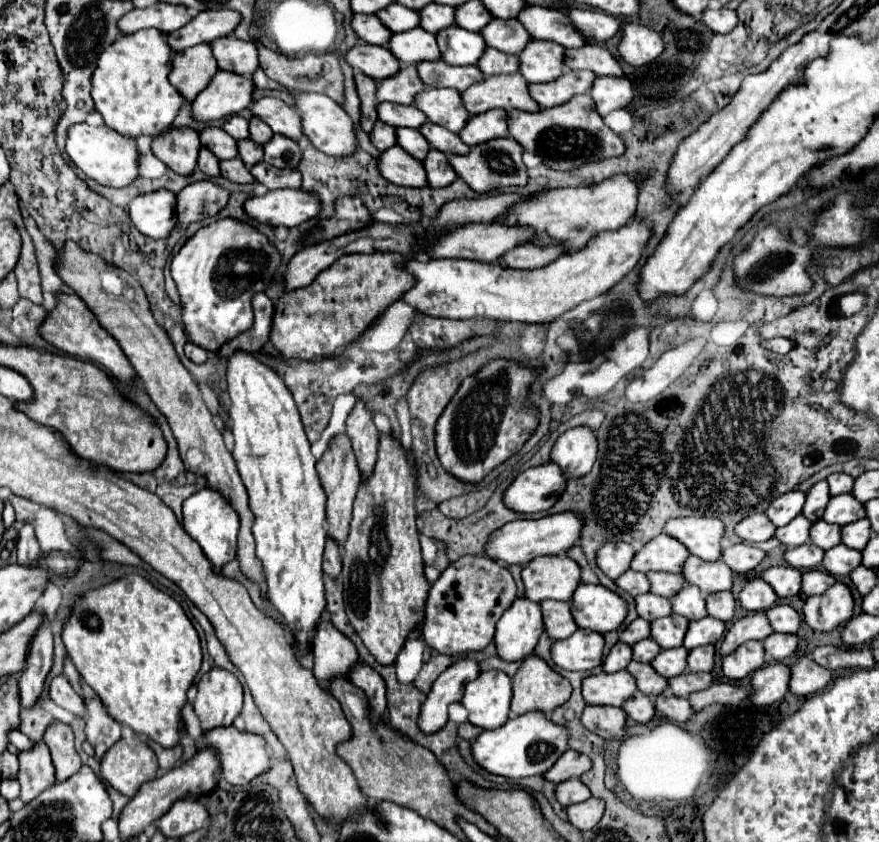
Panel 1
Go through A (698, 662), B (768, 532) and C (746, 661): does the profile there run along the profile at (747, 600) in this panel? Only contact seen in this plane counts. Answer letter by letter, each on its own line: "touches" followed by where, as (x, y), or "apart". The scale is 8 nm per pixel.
A: apart
B: apart
C: apart

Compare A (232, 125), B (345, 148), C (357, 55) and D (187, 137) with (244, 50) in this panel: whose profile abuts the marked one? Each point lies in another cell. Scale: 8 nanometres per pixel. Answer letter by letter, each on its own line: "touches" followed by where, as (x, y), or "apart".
A: apart
B: apart
C: apart
D: apart

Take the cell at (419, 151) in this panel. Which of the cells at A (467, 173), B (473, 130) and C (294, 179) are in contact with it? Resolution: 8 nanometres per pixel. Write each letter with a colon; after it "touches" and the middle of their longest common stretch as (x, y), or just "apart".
A: apart
B: apart
C: apart

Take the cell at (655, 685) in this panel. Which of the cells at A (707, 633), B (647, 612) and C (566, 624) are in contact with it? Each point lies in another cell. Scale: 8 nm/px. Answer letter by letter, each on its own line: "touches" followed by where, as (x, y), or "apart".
A: apart
B: apart
C: apart

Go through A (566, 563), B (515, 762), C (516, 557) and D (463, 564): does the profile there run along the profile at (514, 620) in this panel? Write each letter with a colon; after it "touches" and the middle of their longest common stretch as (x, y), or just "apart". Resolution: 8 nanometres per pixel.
A: touches (530, 599)
B: apart
C: apart
D: touches (501, 616)

